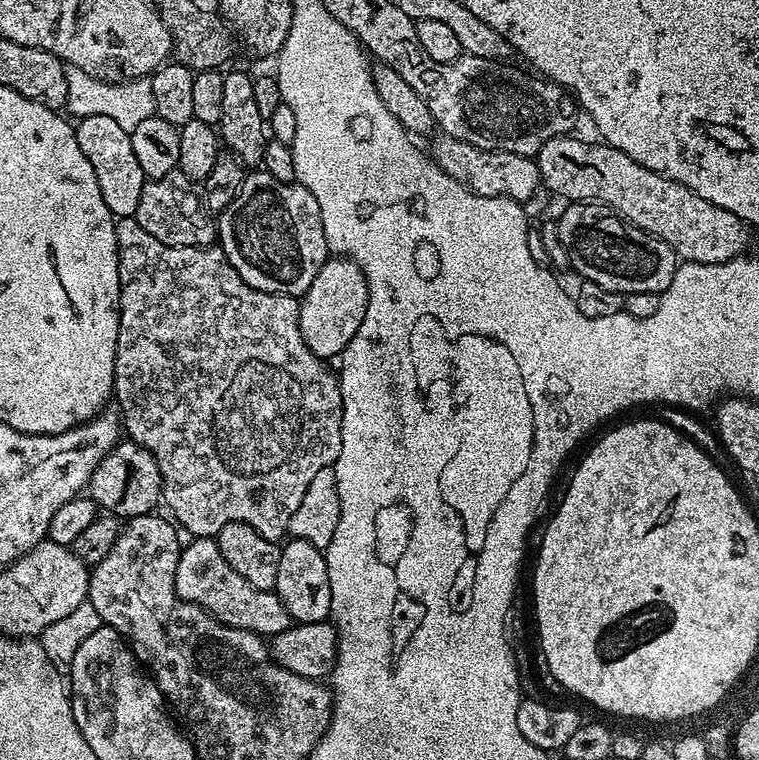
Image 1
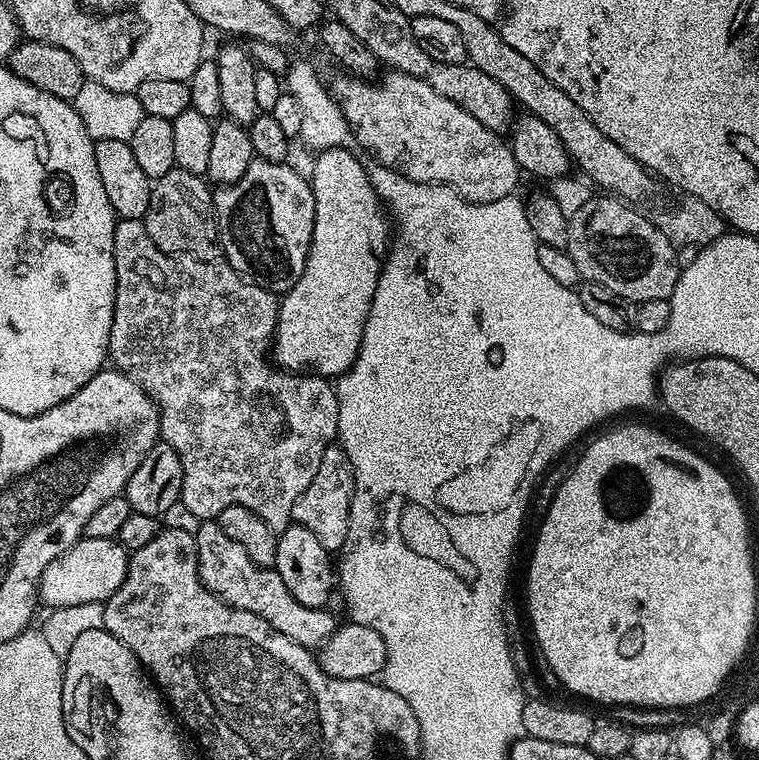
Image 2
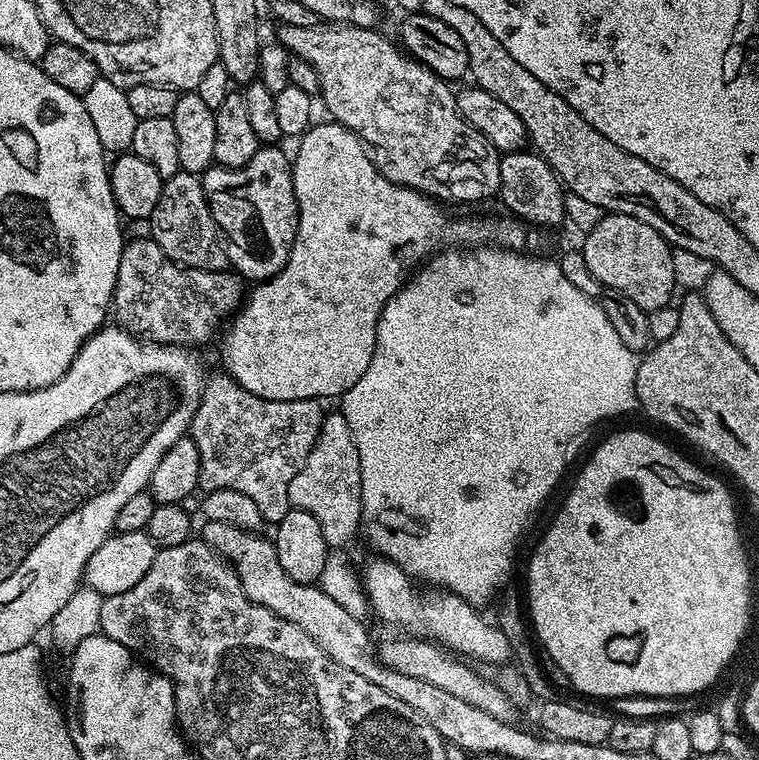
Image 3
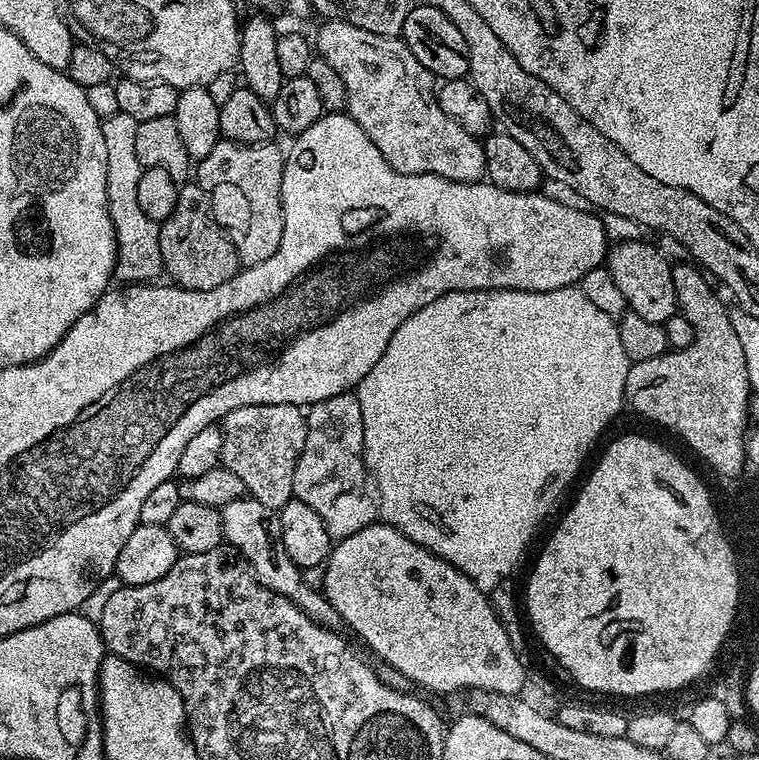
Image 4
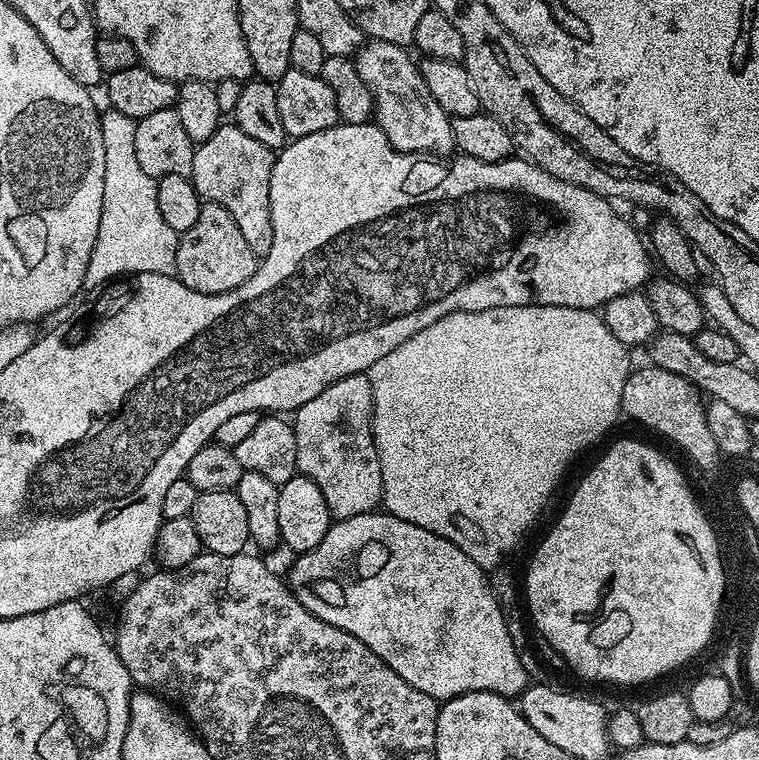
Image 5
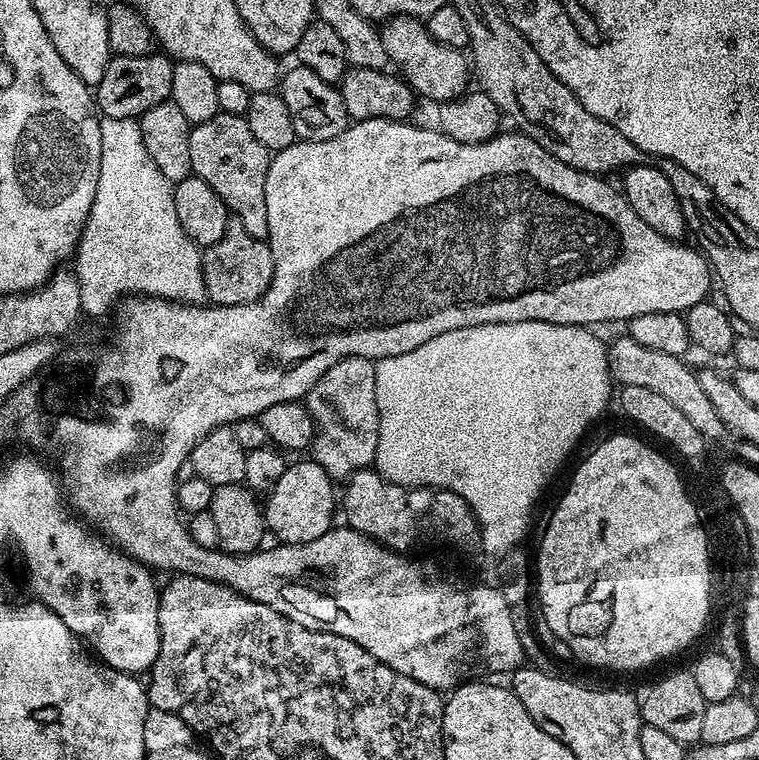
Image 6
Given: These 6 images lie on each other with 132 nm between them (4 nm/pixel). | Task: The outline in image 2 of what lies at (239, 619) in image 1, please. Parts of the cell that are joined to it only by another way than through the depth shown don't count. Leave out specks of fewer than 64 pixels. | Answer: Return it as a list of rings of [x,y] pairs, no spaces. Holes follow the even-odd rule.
[[[215,520],[203,521],[199,527],[200,529],[195,529],[194,535],[200,581],[213,594],[224,599],[229,608],[250,610],[250,614],[258,614],[258,618],[266,618],[266,622],[270,622],[270,626],[274,626],[278,634],[286,634],[286,638],[298,642],[309,650],[319,649],[321,644],[332,637],[332,633],[338,627],[338,620],[328,613],[327,607],[302,606],[302,602],[298,602],[294,594],[286,590],[286,585],[277,574],[275,567],[263,568],[255,564],[250,554],[246,554],[246,550],[238,542],[222,534]]]

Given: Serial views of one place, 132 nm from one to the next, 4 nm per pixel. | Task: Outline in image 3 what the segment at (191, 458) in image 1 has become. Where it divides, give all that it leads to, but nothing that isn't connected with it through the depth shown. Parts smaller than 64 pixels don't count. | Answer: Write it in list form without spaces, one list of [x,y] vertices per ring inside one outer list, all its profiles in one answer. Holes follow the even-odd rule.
[[[150,238],[129,239],[122,250],[122,262],[118,262],[118,278],[110,308],[114,320],[116,316],[115,323],[133,336],[154,344],[197,346],[206,343],[215,334],[220,320],[227,321],[239,309],[245,296],[245,281],[235,271],[211,272],[201,268],[181,268]],[[227,374],[216,376],[207,381],[200,397],[200,405],[192,419],[190,435],[200,455],[200,488],[213,492],[219,488],[239,490],[246,494],[262,510],[265,521],[275,526],[290,510],[288,491],[294,474],[302,470],[318,430],[326,415],[321,401],[318,400],[267,400],[247,392],[238,381]]]

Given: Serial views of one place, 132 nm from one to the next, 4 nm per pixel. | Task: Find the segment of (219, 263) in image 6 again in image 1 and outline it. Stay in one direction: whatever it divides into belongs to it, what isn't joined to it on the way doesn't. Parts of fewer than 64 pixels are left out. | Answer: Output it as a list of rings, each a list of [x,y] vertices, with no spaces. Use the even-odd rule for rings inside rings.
[[[178,170],[157,180],[145,179],[142,198],[138,198],[138,210],[134,218],[138,226],[146,230],[146,234],[154,234],[154,238],[158,238],[158,242],[167,248],[206,248],[218,236],[217,221],[205,206],[204,197],[197,185]]]

